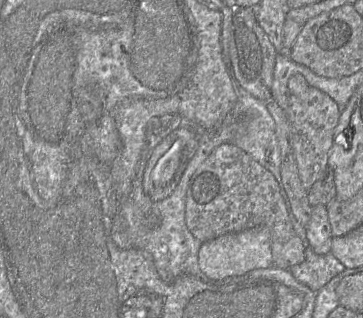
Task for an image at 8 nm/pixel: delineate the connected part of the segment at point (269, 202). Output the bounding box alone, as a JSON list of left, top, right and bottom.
[186,144,305,269]

